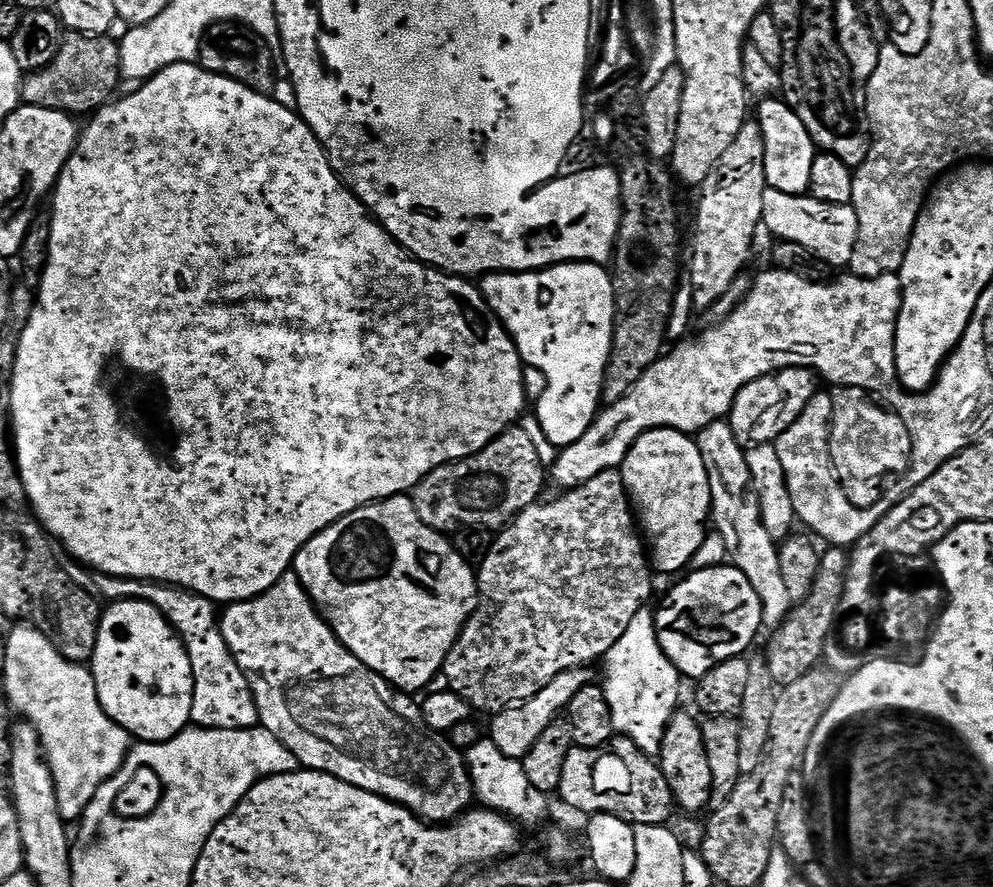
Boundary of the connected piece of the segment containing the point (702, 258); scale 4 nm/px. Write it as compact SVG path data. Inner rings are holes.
M745 122L742 130L738 130L738 138L734 138L734 142L726 146L726 154L718 158L714 170L710 170L710 174L698 188L700 201L696 204L696 233L692 236L692 257L689 260L687 257L686 260L686 272L693 284L693 309L711 309L715 300L741 275L743 268L740 267L747 262L748 255L752 252L756 231L761 231L762 228L762 198L767 187L762 130L755 122Z

